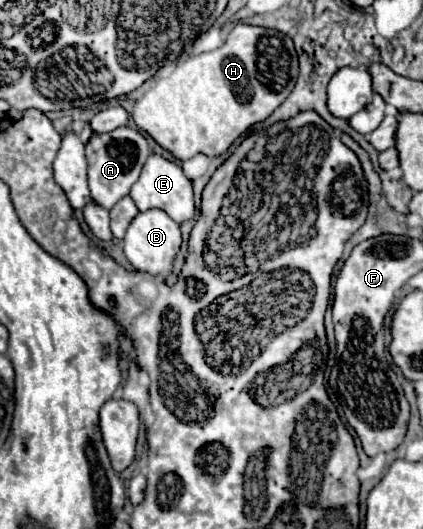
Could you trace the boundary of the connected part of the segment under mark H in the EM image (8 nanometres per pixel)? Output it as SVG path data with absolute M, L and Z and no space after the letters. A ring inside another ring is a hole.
M237 24L227 36L225 44L213 52L197 54L187 62L181 62L167 78L159 78L153 88L135 104L133 120L139 130L147 132L161 148L171 152L177 160L189 160L195 154L217 158L229 150L229 146L273 114L277 106L293 92L297 82L297 52L287 34L277 30Z

